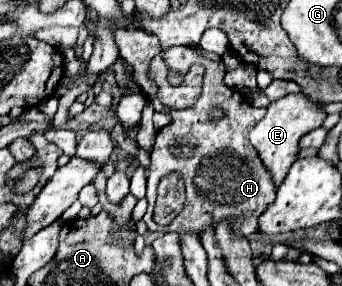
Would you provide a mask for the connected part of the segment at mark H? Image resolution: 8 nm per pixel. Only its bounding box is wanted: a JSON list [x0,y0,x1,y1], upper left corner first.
[113,30,276,238]

